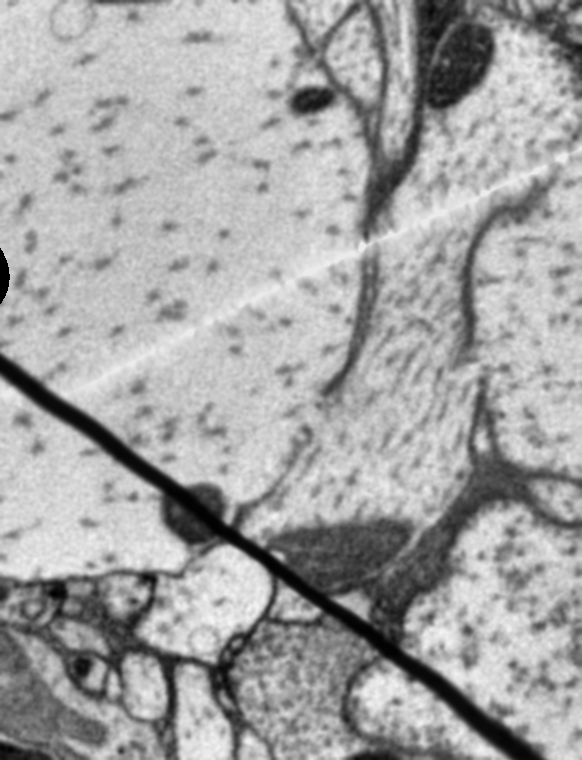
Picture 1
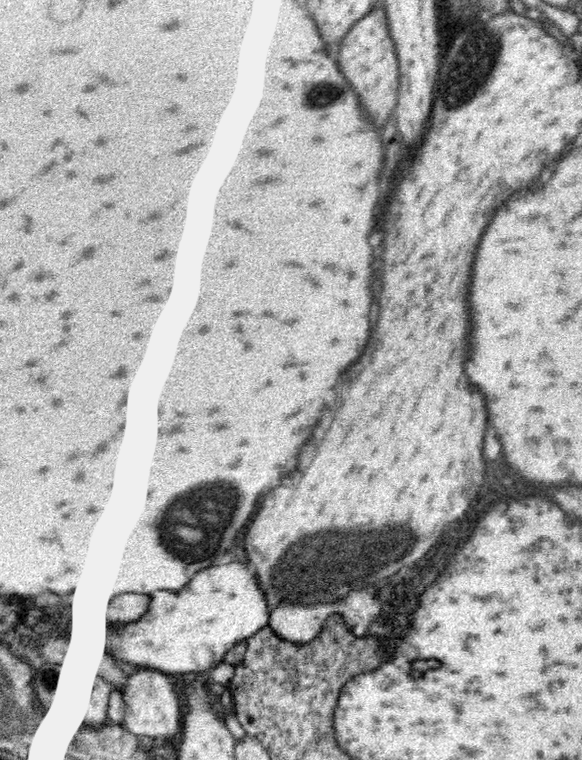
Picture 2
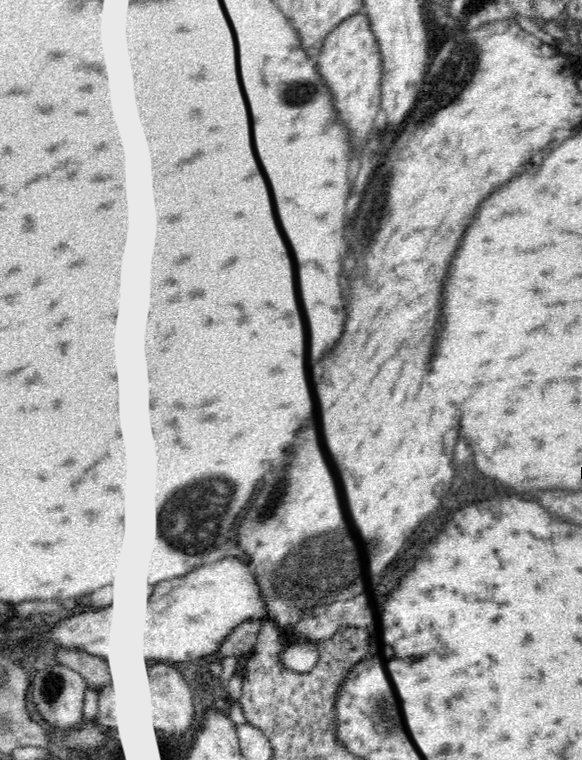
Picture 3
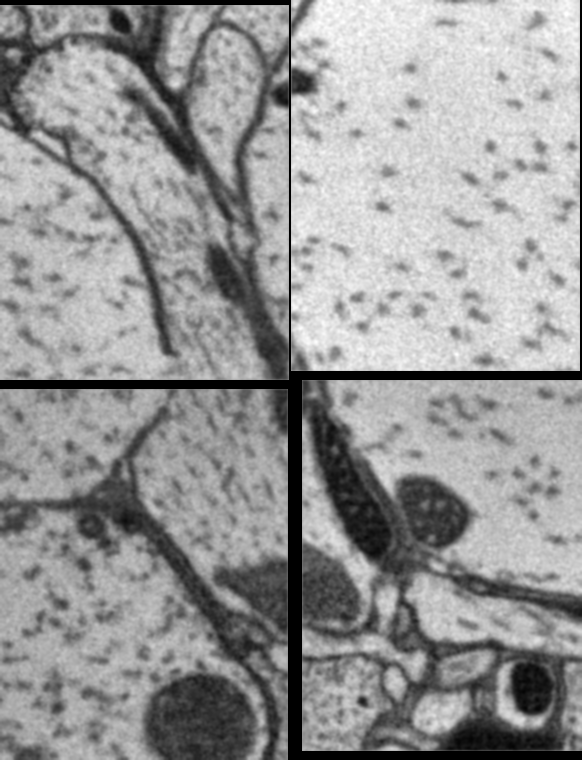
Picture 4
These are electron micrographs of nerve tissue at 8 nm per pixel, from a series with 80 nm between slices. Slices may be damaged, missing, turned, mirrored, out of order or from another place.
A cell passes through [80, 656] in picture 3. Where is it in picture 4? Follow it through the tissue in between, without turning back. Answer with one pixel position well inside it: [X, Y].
[470, 667]

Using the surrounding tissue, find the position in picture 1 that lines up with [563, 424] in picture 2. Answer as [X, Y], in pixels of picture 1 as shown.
[549, 423]

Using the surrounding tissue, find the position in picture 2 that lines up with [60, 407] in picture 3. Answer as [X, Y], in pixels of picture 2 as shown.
[53, 406]

